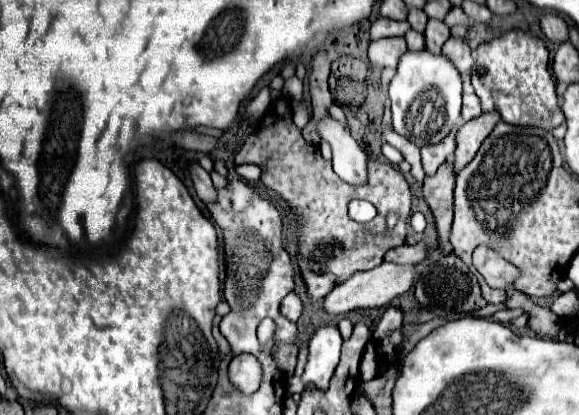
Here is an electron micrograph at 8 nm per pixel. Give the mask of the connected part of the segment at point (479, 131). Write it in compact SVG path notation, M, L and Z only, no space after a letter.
M485 112L469 122L465 122L457 132L457 150L455 150L455 170L467 166L467 162L477 154L483 140L493 132L501 116L497 112Z

